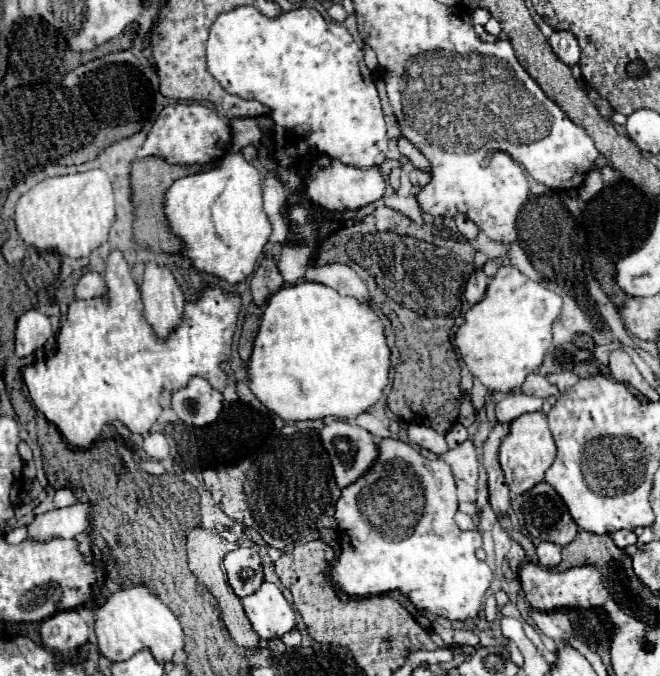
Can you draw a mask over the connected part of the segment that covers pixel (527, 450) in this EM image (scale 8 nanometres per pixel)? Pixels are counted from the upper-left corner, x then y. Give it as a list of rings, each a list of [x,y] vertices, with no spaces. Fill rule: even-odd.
[[[531,412],[515,418],[511,422],[511,430],[507,438],[501,444],[499,450],[499,460],[501,468],[505,472],[505,480],[511,488],[513,494],[523,494],[531,490],[535,484],[543,482],[545,470],[553,464],[555,460],[555,442],[547,424],[547,416],[543,412]]]

